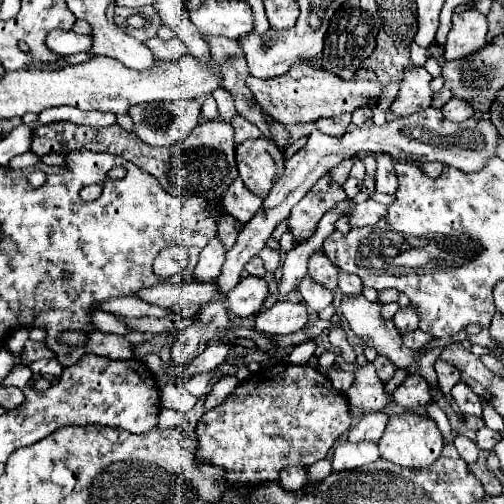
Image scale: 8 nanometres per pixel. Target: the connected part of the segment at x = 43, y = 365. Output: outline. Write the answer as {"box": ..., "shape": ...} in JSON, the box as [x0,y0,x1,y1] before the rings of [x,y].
{"box":[29,360,63,380],"shape":[[[37,360],[29,366],[35,374],[51,374],[55,380],[59,380],[63,366],[57,360]]]}

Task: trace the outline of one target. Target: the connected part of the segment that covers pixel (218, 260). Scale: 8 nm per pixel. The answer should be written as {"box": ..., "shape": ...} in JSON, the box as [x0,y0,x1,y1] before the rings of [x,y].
{"box":[195,236,225,280],"shape":[[[215,236],[209,240],[209,244],[203,248],[197,268],[195,268],[195,278],[197,280],[213,280],[221,274],[221,266],[225,260],[225,250],[221,244],[221,238]]]}

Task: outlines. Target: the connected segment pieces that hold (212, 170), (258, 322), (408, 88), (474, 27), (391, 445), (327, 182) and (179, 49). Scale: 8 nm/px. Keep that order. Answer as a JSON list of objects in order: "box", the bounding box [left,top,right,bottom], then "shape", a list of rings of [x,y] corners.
[{"box":[31,120,239,202],"shape":[[[225,120],[199,122],[183,142],[169,148],[149,146],[141,142],[133,132],[127,132],[117,124],[111,124],[107,128],[91,128],[73,122],[53,122],[33,130],[31,150],[37,156],[49,152],[67,154],[69,150],[81,150],[81,148],[87,148],[91,152],[107,152],[123,156],[125,160],[143,168],[143,172],[155,176],[161,188],[175,196],[203,196],[205,200],[215,202],[239,176],[235,164],[234,132],[231,124]]]},{"box":[253,302,307,336],"shape":[[[277,302],[273,308],[261,312],[255,318],[253,328],[265,334],[287,336],[301,330],[307,324],[307,308],[305,304],[295,302]]]},{"box":[391,66,433,116],"shape":[[[423,66],[407,68],[399,94],[391,104],[391,112],[395,116],[411,116],[419,110],[429,108],[433,100],[433,90],[429,86],[431,80],[433,76]]]},{"box":[443,10,487,60],"shape":[[[477,10],[453,14],[453,28],[447,36],[443,60],[463,60],[487,44],[487,18]]]},{"box":[377,414,443,470],"shape":[[[399,414],[399,416],[389,418],[389,424],[387,424],[381,440],[377,442],[377,446],[379,446],[379,452],[381,452],[383,460],[393,462],[397,466],[423,470],[439,458],[439,454],[443,450],[443,436],[441,436],[437,424],[429,416]]]},{"box":[289,176,345,240],"shape":[[[323,176],[319,178],[313,188],[303,196],[303,200],[293,208],[291,216],[289,216],[289,226],[293,230],[293,238],[301,240],[311,236],[317,228],[317,222],[321,220],[321,216],[335,206],[337,202],[345,200],[345,192],[341,186],[335,184],[335,180],[331,180],[331,176]]]},{"box":[147,38,187,62],"shape":[[[155,38],[155,40],[149,40],[147,46],[155,52],[155,56],[159,56],[161,60],[171,60],[171,62],[179,60],[179,58],[187,52],[185,44],[183,44],[179,38],[171,38],[171,40],[167,40],[167,42]]]}]

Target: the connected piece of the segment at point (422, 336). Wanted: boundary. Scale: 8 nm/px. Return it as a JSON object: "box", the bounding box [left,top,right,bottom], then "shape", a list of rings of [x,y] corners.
{"box":[403,330,433,350],"shape":[[[415,330],[415,332],[409,332],[409,334],[405,334],[403,336],[403,342],[411,348],[411,350],[421,350],[421,348],[425,348],[429,342],[433,340],[433,336],[427,336],[427,332],[423,332],[423,330]]]}

